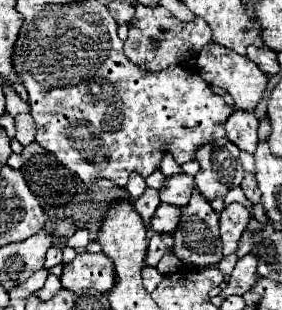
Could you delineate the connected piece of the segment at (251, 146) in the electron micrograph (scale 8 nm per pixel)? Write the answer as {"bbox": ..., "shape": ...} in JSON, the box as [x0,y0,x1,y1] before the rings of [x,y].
{"bbox":[225,111,259,153],"shape":[[[235,111],[227,123],[225,123],[225,131],[227,131],[227,139],[231,143],[235,143],[241,151],[247,153],[255,153],[255,147],[259,143],[257,139],[257,127],[259,127],[259,119],[249,113],[249,111]]]}

